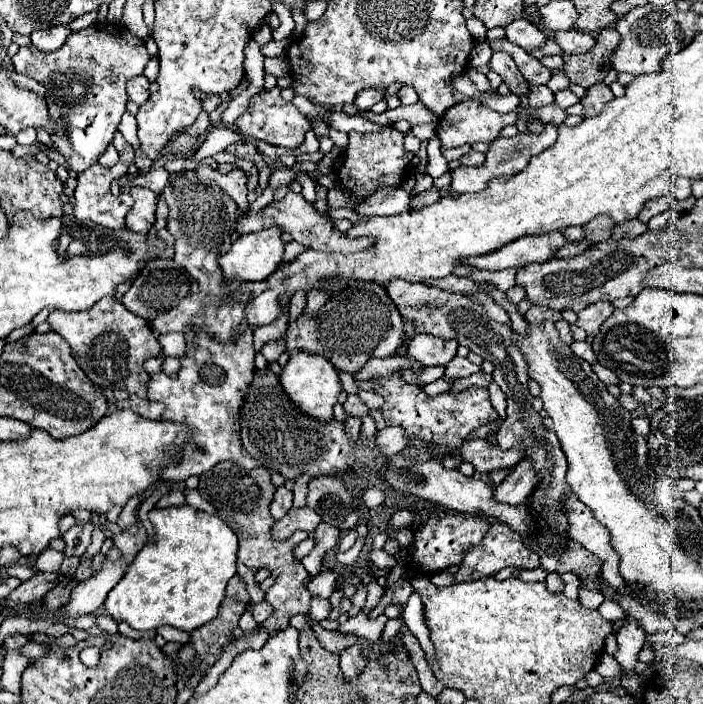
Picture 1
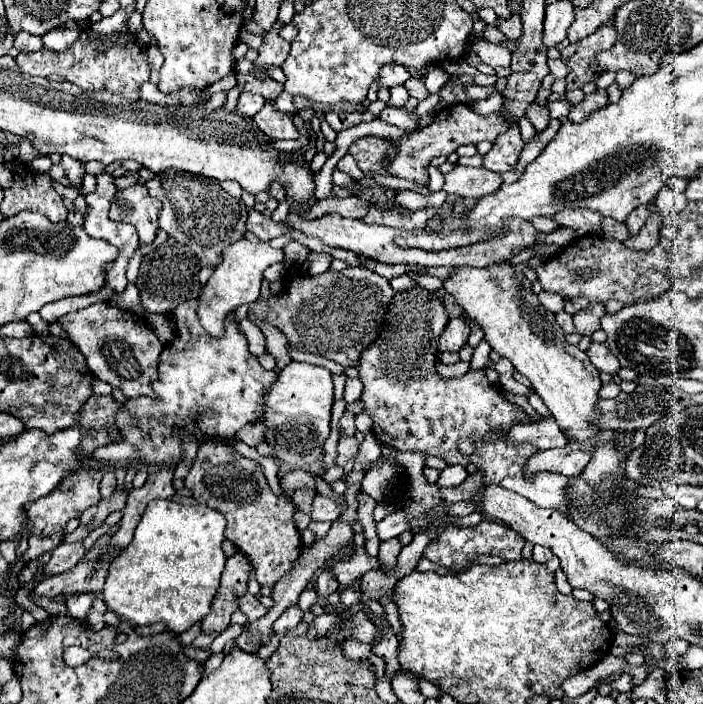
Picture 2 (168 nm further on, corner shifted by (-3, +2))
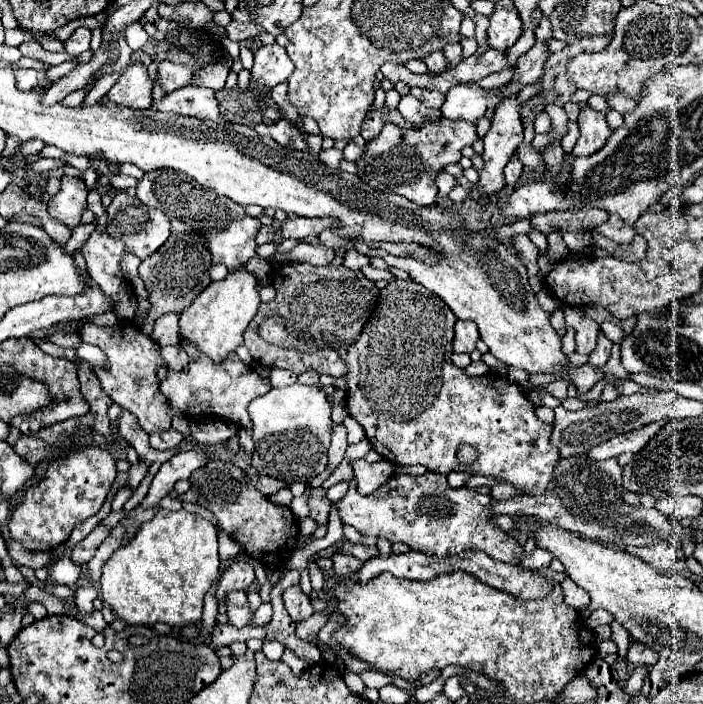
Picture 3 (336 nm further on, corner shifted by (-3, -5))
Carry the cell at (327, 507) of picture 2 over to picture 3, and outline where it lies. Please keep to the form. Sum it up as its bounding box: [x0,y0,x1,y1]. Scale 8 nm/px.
[338,471,522,565]

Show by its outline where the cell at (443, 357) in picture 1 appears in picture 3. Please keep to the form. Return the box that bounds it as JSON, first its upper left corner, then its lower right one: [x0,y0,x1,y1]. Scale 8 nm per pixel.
[454,321,478,353]

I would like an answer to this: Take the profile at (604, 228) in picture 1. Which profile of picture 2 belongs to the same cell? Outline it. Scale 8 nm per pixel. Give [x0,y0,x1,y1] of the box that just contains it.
[552,208,602,236]

